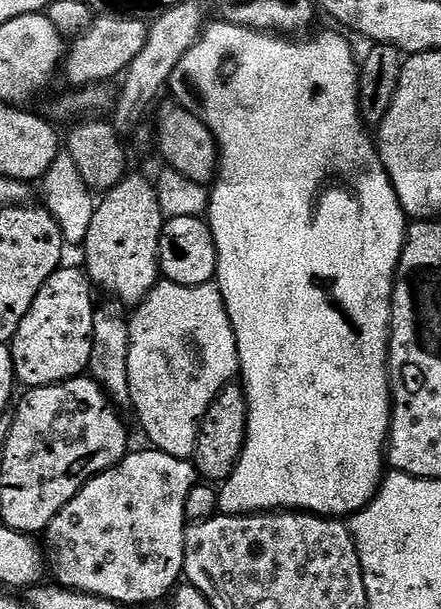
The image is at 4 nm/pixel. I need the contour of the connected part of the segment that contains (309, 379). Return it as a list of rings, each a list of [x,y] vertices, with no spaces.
[[[211,22],[203,30],[195,47],[188,49],[180,65],[176,65],[168,91],[186,110],[200,116],[214,134],[216,178],[209,188],[208,222],[218,254],[216,282],[236,333],[240,383],[250,410],[246,444],[236,469],[218,491],[218,511],[223,515],[305,511],[312,515],[349,517],[369,505],[384,478],[382,463],[384,467],[384,452],[390,438],[390,298],[394,274],[406,244],[408,216],[396,197],[375,140],[366,136],[368,127],[358,112],[360,63],[357,58],[354,60],[349,41],[338,31],[322,31],[309,37],[279,37],[217,22]]]

